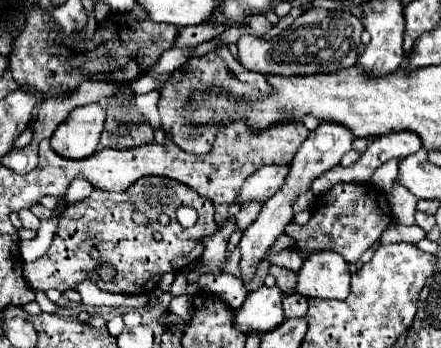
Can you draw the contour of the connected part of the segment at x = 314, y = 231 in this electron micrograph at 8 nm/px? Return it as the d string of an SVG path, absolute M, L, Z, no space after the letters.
M341 182L335 184L327 198L313 210L309 222L305 226L287 224L285 234L297 240L297 248L303 254L313 254L317 250L333 250L339 252L347 262L359 262L361 254L379 242L381 232L393 222L391 208L387 202L387 194L373 184L355 184L355 182Z

